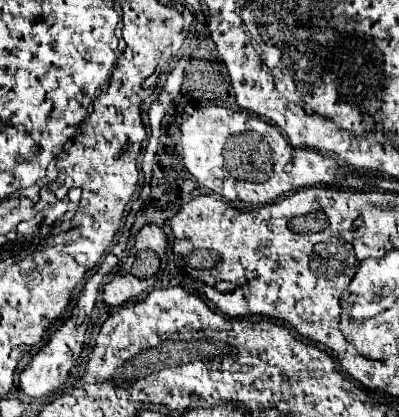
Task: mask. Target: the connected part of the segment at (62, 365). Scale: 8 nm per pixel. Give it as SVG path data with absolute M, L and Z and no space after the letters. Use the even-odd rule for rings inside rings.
M95 273L95 275L91 275L85 281L85 285L81 289L81 297L77 299L77 305L71 311L71 317L67 317L67 319L61 321L61 325L51 333L49 341L41 347L41 351L27 363L27 367L19 375L19 379L21 379L19 385L21 385L23 393L27 393L29 397L49 395L49 393L53 393L55 389L59 389L67 381L69 369L77 363L77 357L79 357L79 353L83 349L83 341L85 341L85 331L87 331L87 325L89 325L89 317L91 317L91 311L93 311L97 293L99 293L99 285L103 283L105 275L107 273ZM85 295L93 295L93 297L85 297Z

